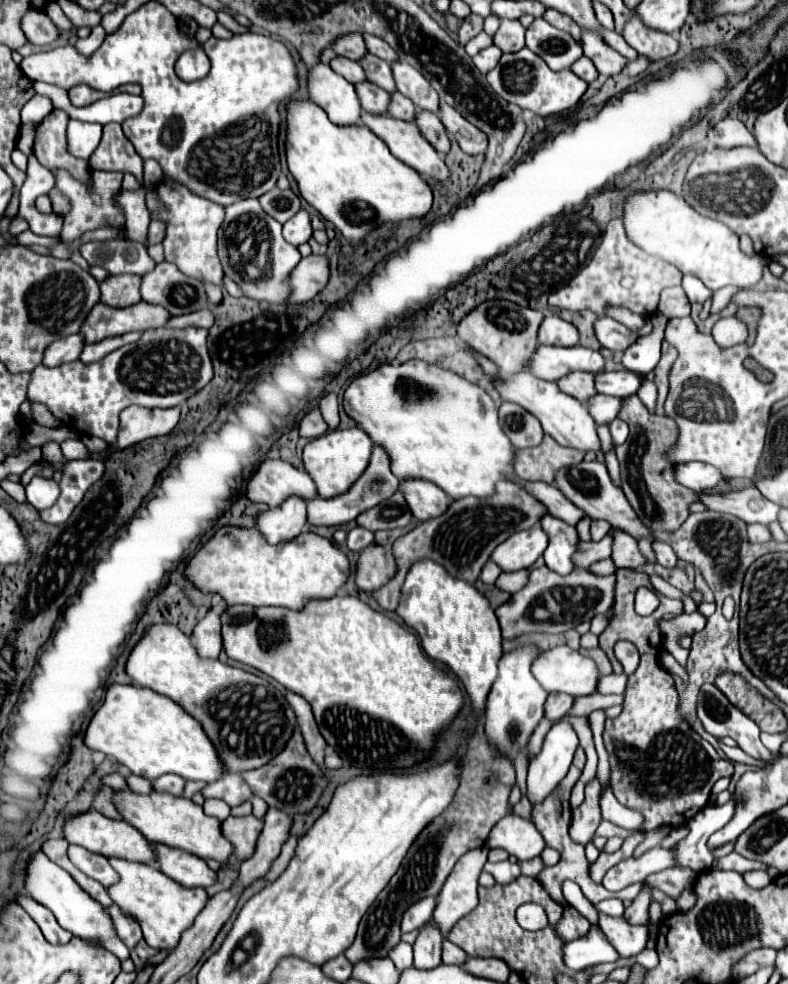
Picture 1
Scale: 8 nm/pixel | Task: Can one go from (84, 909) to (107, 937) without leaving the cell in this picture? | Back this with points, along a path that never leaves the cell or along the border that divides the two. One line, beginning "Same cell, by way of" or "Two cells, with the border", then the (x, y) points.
Same cell, by way of (101, 926)

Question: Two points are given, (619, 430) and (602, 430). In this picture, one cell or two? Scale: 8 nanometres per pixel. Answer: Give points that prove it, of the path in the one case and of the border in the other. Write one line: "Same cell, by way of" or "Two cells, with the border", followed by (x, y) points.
Two cells, with the border (609, 424), (609, 431), (611, 431), (611, 437), (613, 438), (614, 445)

